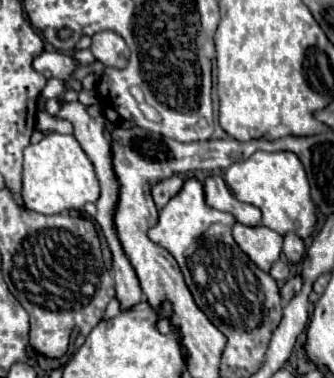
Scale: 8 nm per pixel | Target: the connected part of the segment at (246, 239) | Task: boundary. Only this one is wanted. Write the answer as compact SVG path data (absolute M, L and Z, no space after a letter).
M233 225L233 237L237 245L249 255L249 259L263 271L269 271L271 263L281 257L283 237L265 225Z

